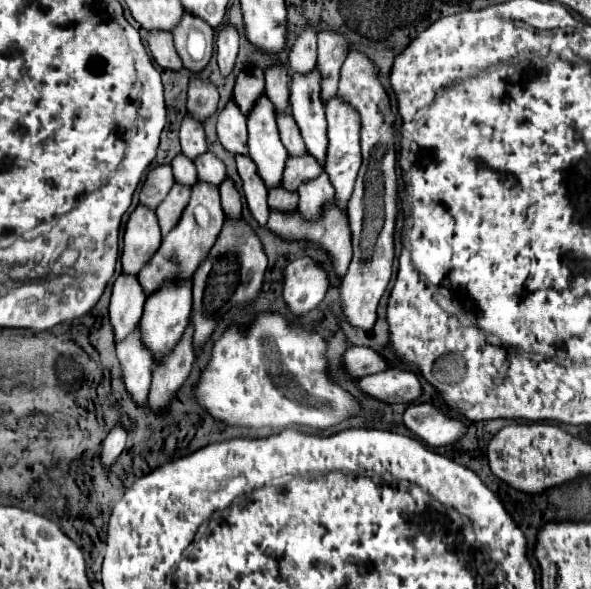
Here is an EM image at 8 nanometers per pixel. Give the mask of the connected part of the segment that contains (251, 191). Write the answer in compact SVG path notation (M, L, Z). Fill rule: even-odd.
M238 155L236 163L238 163L238 173L242 177L242 183L244 183L244 197L248 201L248 207L250 207L252 215L256 217L256 221L260 225L266 225L266 221L268 221L268 189L262 183L262 177L258 175L254 161L248 155Z

